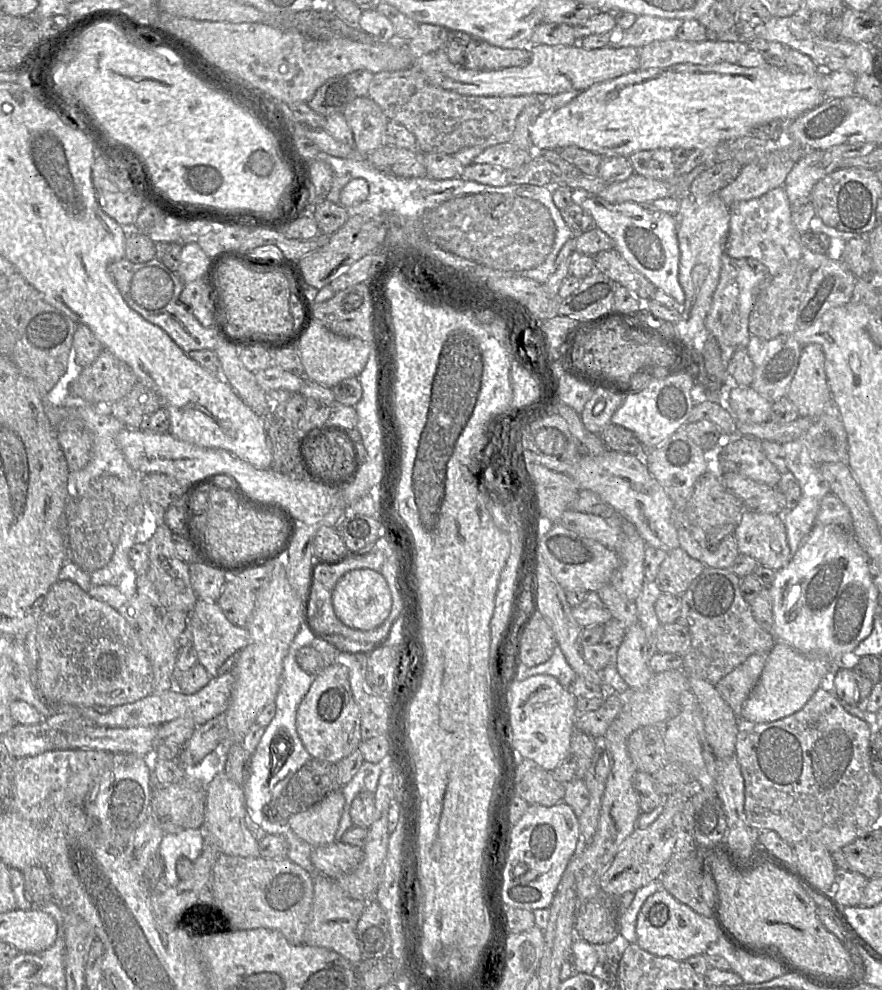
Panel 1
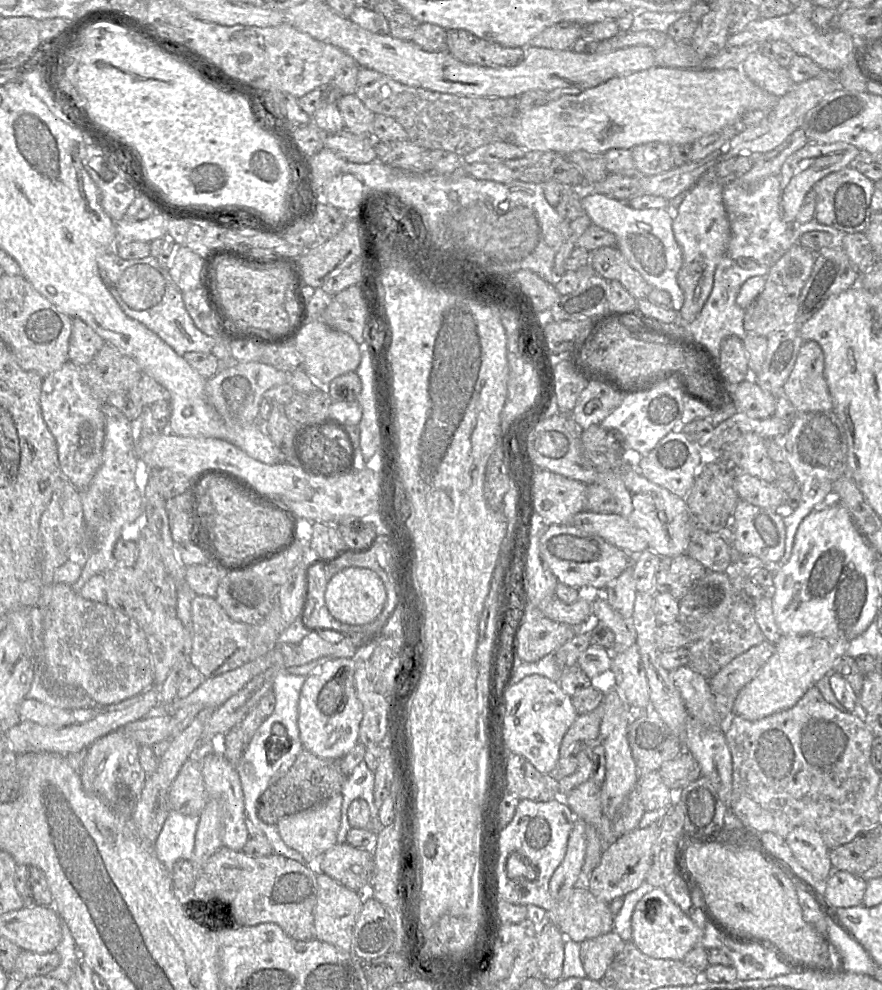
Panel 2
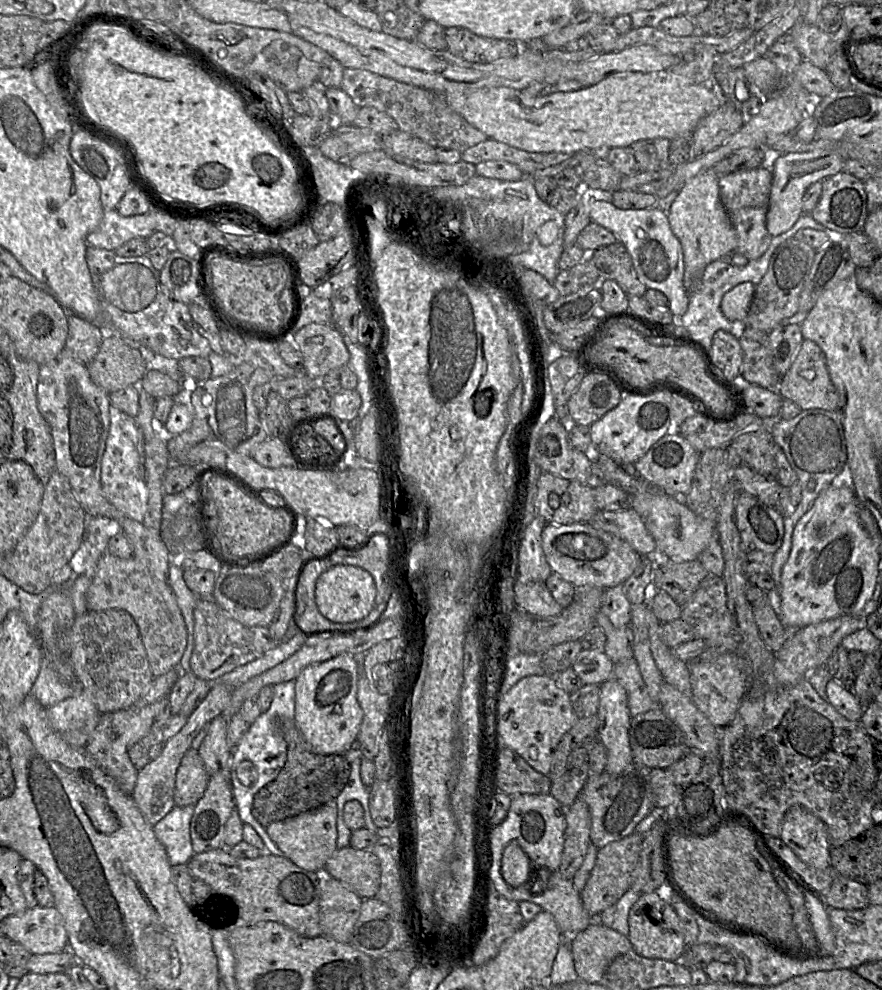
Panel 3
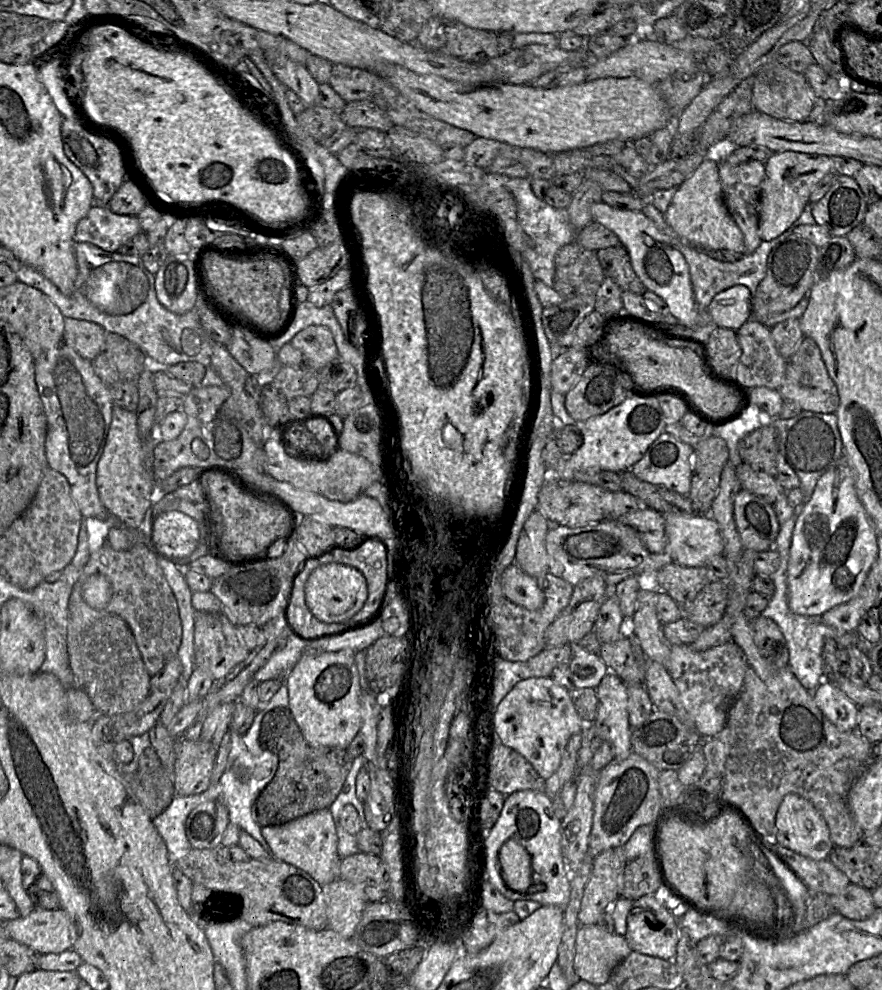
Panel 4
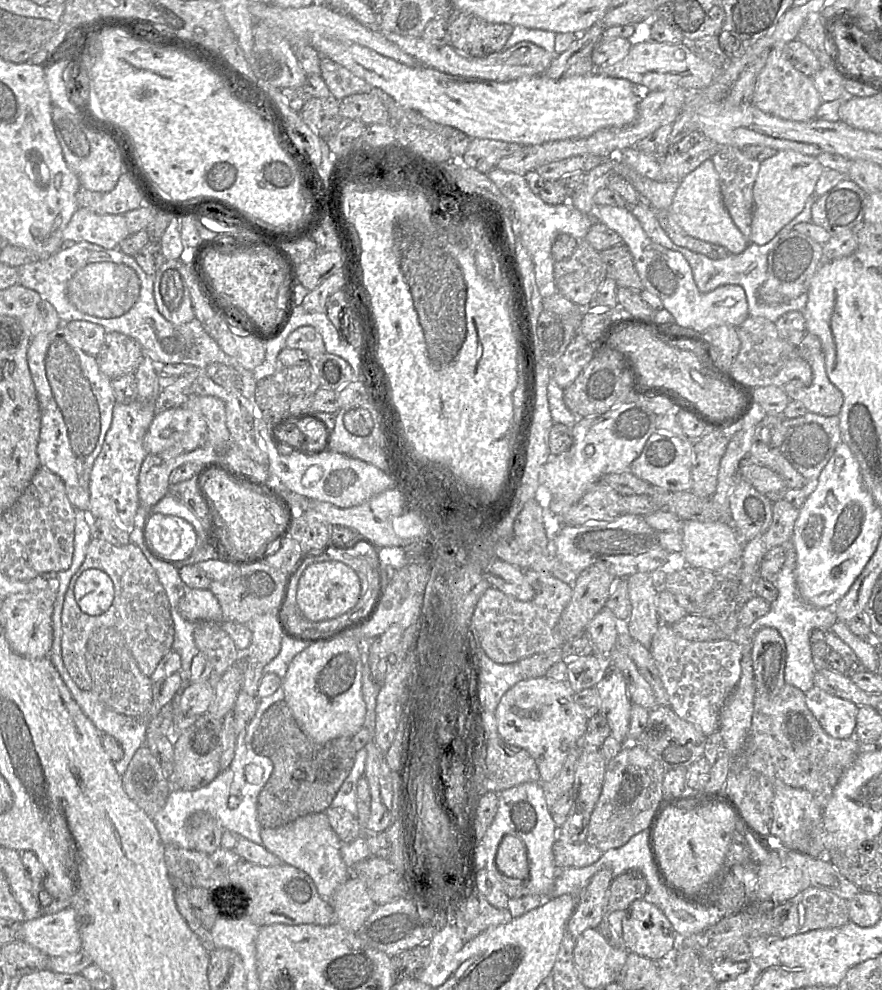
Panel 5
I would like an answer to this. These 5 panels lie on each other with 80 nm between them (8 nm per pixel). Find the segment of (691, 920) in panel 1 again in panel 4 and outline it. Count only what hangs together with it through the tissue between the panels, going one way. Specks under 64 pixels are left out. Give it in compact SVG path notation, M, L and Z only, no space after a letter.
M653 894L633 901L627 916L625 939L631 950L640 954L673 961L679 941L679 922L671 912L671 902L657 900Z

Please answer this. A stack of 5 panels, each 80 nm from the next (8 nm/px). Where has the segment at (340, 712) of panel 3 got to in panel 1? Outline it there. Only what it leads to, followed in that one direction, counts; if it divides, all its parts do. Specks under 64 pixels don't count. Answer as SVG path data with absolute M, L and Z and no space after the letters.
M346 661L326 666L313 682L298 706L297 733L312 758L337 764L358 749L361 741L361 712L350 688Z

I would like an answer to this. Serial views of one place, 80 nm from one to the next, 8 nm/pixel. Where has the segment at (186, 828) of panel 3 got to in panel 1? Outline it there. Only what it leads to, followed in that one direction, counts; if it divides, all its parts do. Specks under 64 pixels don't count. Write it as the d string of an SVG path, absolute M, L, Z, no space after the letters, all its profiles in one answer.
M204 828L185 829L177 833L165 833L158 852L165 866L165 884L175 886L180 880L176 873L176 862L184 856L194 862L204 847Z

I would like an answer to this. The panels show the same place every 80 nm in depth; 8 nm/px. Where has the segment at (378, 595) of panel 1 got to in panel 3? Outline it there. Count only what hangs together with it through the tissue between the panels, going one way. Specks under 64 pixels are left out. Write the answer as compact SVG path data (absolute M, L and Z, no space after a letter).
M336 565L322 573L315 583L316 606L326 619L334 623L352 623L364 619L374 607L376 587L366 570L351 565Z

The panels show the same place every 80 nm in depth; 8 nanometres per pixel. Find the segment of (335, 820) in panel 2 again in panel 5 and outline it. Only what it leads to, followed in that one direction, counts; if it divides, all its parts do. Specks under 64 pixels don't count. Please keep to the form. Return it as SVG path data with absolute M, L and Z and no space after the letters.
M324 812L297 818L278 828L261 829L262 845L282 863L304 871L313 880L322 899L331 901L335 891L351 876L341 856L342 842L330 826Z

